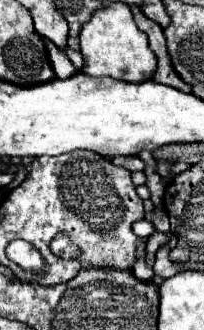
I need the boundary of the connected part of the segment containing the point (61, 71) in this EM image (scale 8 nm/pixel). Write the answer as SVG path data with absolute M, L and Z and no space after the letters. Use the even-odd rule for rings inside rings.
M43 38L43 40L45 40L45 44L47 44L49 58L51 58L51 62L53 62L53 70L55 70L55 74L57 74L57 78L67 78L67 76L71 76L71 74L77 74L77 68L75 68L73 62L69 60L69 56L67 56L61 48L57 48L51 40L47 40L47 38Z

